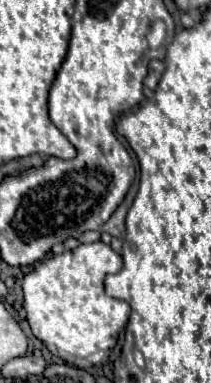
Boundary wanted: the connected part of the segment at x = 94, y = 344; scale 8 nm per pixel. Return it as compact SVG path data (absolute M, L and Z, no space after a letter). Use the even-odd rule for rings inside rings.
M101 241L85 243L73 251L63 251L35 263L23 279L23 307L33 335L43 341L53 355L77 367L81 367L89 355L111 351L117 343L117 335L129 321L131 307L125 301L109 297L105 293L103 279L109 273L117 273L121 267L121 255Z

